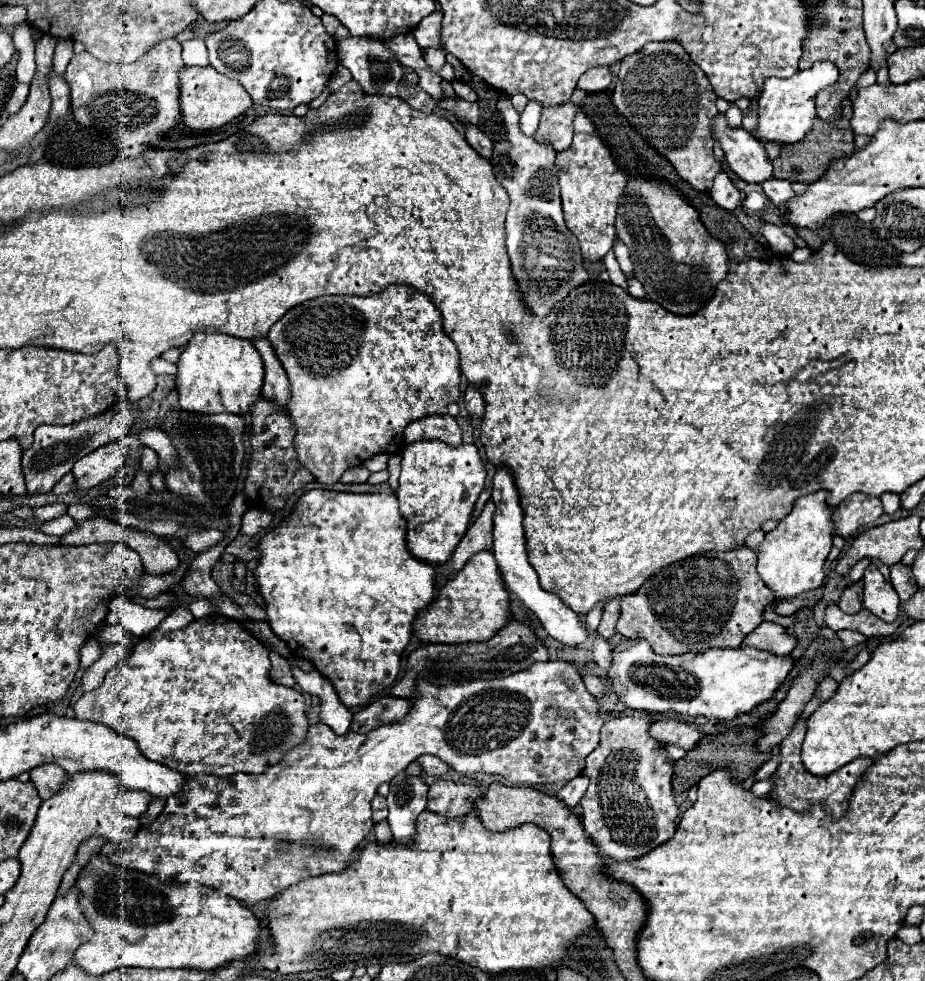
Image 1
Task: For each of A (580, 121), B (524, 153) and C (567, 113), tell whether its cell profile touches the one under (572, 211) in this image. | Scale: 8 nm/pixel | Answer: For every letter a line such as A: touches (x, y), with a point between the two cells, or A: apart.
A: touches (584, 132)
B: touches (562, 209)
C: touches (569, 144)

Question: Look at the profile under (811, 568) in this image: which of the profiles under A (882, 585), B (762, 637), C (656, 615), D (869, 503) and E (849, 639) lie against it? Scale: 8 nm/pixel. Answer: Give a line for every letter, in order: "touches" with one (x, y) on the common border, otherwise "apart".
A: apart
B: apart
C: touches (762, 579)
D: touches (832, 522)
E: apart

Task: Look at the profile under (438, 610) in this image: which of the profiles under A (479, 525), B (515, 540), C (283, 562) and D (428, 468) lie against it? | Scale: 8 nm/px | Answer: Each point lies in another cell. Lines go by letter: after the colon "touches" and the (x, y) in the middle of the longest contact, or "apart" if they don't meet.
A: touches (473, 555)
B: touches (500, 571)
C: touches (420, 611)
D: apart

